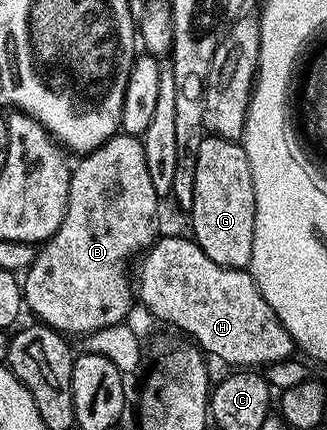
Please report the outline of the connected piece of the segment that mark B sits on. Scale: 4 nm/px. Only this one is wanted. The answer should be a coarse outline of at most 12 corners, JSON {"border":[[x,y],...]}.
{"border":[[117,133],[72,167],[23,306],[68,337],[119,327],[161,200]]}

